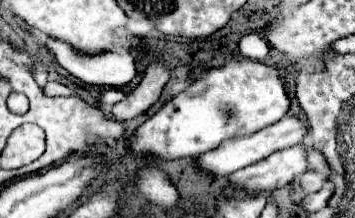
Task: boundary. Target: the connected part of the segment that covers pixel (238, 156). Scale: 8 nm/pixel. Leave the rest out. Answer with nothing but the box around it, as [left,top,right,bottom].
[197,112,309,176]

